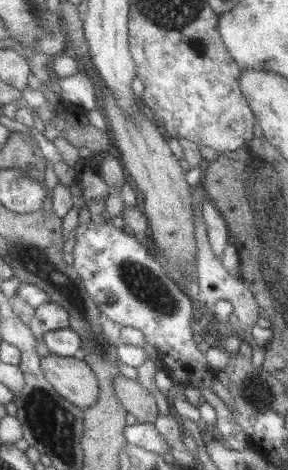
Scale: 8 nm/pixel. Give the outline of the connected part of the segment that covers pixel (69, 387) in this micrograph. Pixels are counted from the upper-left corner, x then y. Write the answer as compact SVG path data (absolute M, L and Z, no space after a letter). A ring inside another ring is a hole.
M50 354L41 357L40 368L52 388L74 406L83 410L97 404L97 380L83 360Z

